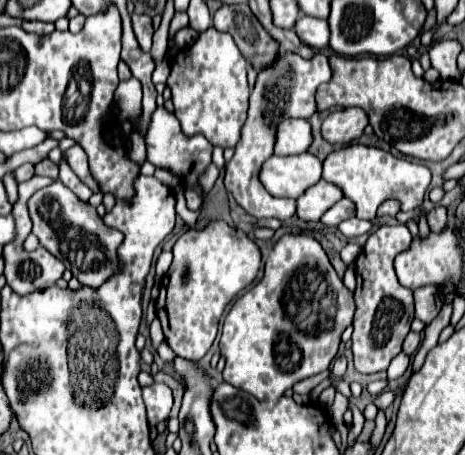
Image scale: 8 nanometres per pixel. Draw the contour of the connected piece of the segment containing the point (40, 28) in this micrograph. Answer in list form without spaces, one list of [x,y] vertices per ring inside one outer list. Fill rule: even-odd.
[[[24,22],[22,28],[26,32],[34,32],[34,34],[50,34],[50,32],[54,32],[52,22]]]

